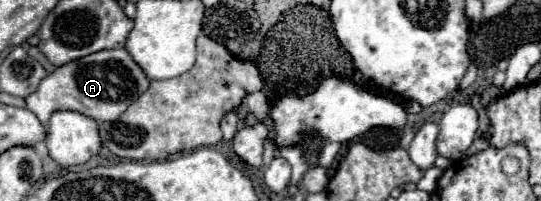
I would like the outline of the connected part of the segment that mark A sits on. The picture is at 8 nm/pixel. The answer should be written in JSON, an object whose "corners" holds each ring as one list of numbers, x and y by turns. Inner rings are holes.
{"corners":[[124,47,106,49,56,67,42,79,38,91,26,97,26,107,40,119,42,125,48,123,54,111,62,109,82,113,96,121,114,121,128,107,128,103,136,101,148,89,148,85,150,81,144,71,134,63]]}

